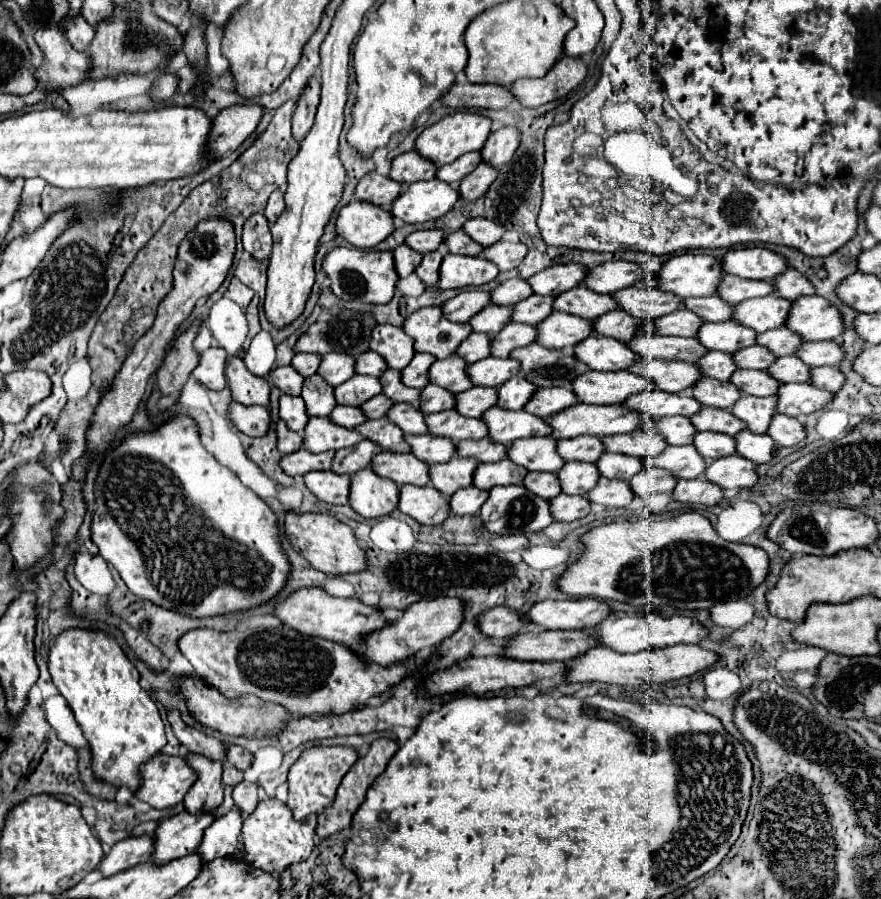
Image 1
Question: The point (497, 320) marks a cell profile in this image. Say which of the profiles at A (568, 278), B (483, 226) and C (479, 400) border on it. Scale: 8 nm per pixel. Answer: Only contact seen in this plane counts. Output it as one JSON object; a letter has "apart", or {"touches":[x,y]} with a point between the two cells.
{"A":"apart","B":"apart","C":"apart"}

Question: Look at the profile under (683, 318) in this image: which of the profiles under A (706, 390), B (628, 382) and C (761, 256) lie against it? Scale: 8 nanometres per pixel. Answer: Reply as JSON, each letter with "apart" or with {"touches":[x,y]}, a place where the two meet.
{"A":"apart","B":"apart","C":"apart"}

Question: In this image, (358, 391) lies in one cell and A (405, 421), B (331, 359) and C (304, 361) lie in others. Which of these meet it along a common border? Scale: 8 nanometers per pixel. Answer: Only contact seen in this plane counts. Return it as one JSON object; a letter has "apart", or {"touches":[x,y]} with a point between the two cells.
{"A":"apart","B":{"touches":[346,380]},"C":"apart"}

